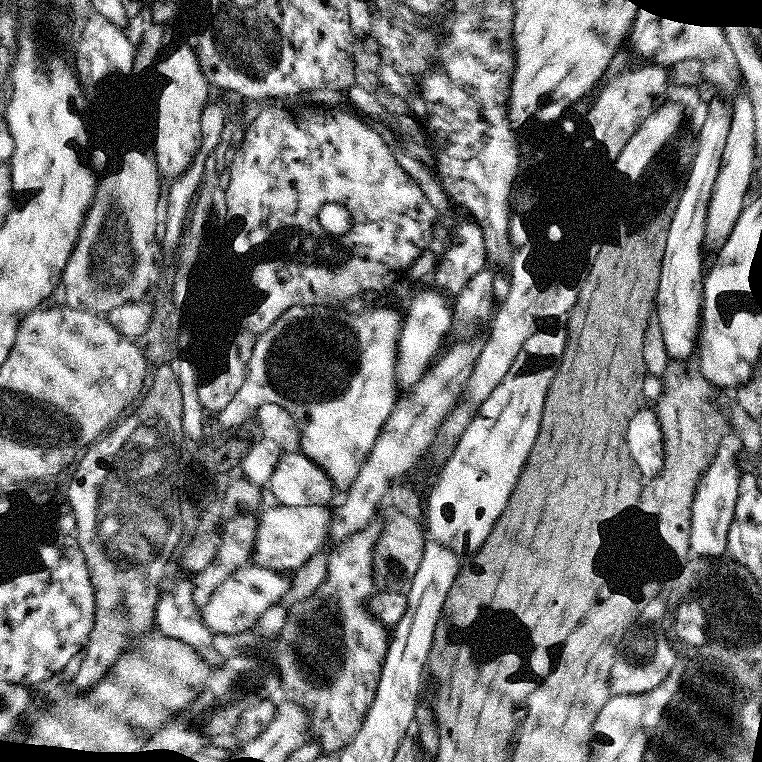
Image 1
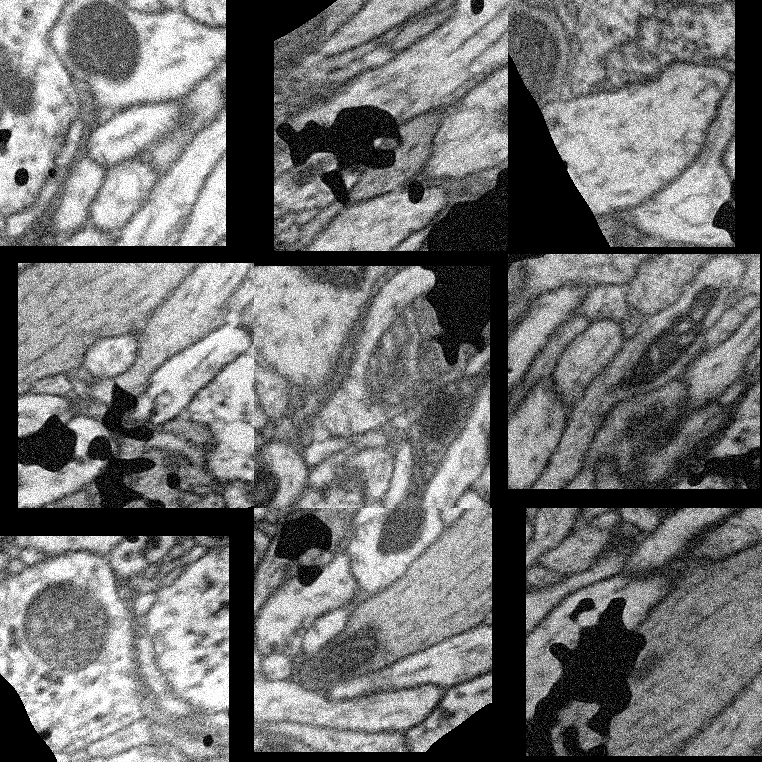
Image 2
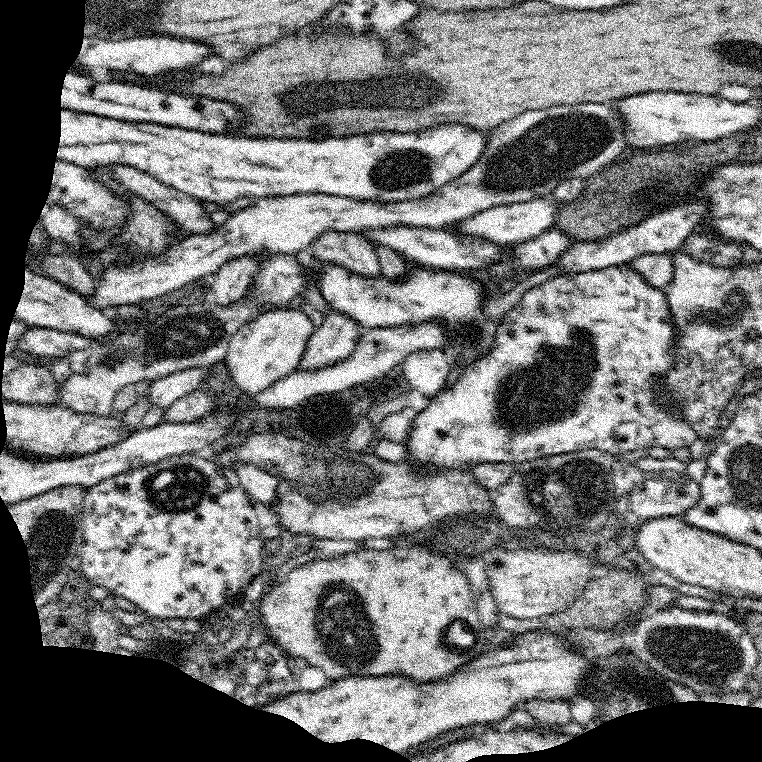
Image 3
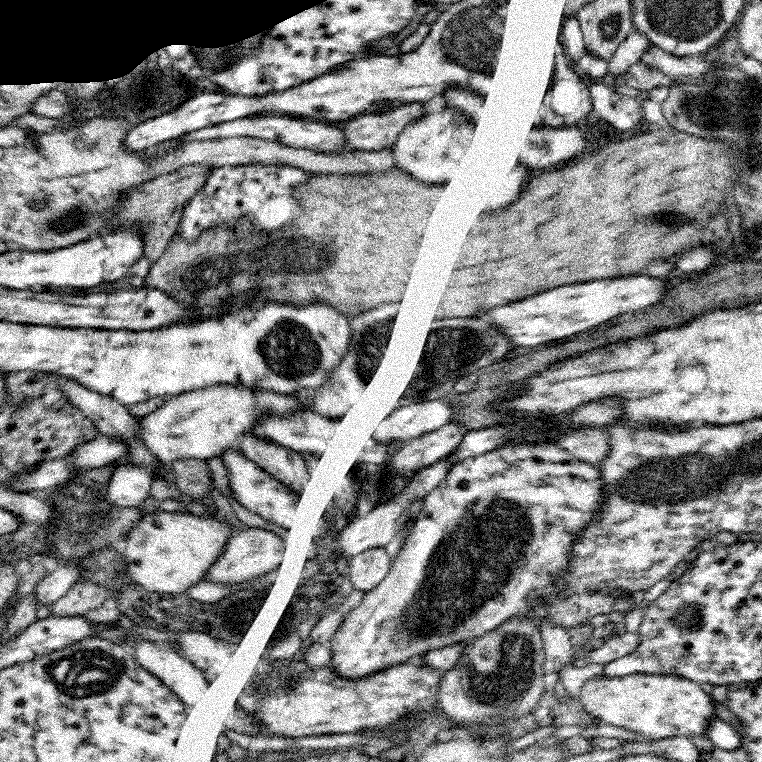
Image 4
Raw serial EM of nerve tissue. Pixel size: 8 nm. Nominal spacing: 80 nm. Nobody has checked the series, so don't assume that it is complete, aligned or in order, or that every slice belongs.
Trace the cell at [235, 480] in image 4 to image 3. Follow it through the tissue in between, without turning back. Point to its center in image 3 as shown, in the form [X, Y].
[375, 302]

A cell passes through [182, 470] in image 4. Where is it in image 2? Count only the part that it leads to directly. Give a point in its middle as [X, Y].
[668, 338]

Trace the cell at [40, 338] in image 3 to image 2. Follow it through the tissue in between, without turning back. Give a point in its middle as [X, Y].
[729, 320]

